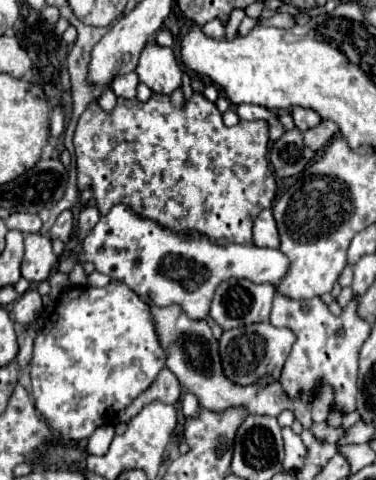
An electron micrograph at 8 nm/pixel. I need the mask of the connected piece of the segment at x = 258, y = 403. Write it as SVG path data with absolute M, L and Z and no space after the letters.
M149 304L151 318L155 322L155 332L159 334L159 342L167 354L167 368L177 376L183 392L189 392L197 396L201 408L211 410L211 412L223 412L227 408L243 408L249 414L269 414L269 416L279 416L283 410L291 410L297 420L309 428L311 426L311 404L313 404L313 422L325 422L331 406L333 406L333 388L331 386L321 386L317 390L317 396L311 392L299 394L295 398L287 396L281 382L275 380L271 384L249 384L249 386L239 386L223 374L223 364L219 358L219 342L213 336L211 328L207 326L205 320L193 320L189 318L181 306L171 304L171 306L153 306Z

